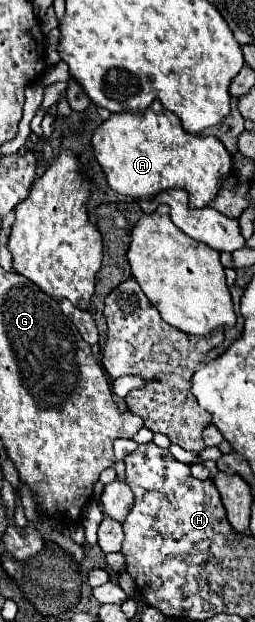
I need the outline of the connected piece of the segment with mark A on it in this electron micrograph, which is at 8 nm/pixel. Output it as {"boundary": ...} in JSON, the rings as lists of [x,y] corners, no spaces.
{"boundary":[[[155,101],[151,107],[139,113],[137,111],[111,113],[111,117],[103,121],[93,133],[91,145],[95,151],[95,159],[101,165],[109,187],[133,199],[151,199],[155,193],[165,191],[165,189],[185,189],[189,193],[191,207],[207,207],[211,197],[215,197],[215,193],[219,191],[221,181],[227,177],[231,169],[231,155],[217,137],[211,137],[211,135],[203,137],[203,135],[187,133],[179,117],[163,109],[159,101]]]}

